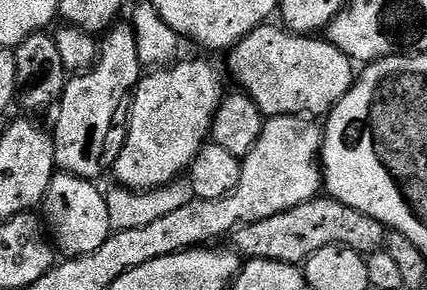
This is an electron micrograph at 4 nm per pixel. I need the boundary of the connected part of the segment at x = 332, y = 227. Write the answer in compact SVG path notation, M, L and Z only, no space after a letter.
M317 196L306 200L306 204L298 204L298 208L278 212L278 216L239 226L230 241L236 253L245 259L274 260L300 266L314 256L314 252L331 246L345 246L367 256L383 247L385 237L386 227L374 220L374 216L366 216L366 212L358 212L358 208L350 208L337 198Z

